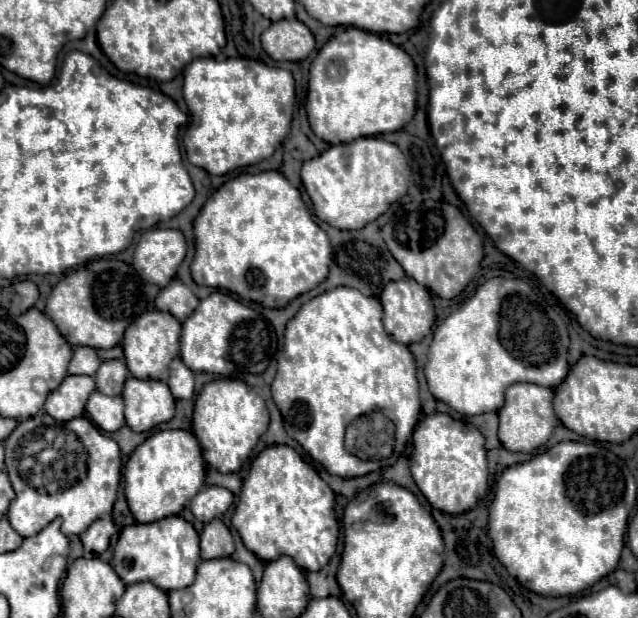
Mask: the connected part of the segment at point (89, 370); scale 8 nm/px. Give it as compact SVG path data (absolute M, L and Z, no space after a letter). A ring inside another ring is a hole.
M75 347L73 359L69 363L69 375L95 375L101 361L97 353L89 347Z

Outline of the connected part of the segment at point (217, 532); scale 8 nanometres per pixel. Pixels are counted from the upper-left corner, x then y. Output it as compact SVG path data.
M221 519L205 525L201 533L201 559L221 559L235 551L231 531Z

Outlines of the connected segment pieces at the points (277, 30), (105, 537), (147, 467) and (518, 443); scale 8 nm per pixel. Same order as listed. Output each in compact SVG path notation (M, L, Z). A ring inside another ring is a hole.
M277 21L263 31L265 53L275 61L303 61L315 49L313 33L299 21Z
M101 517L101 519L93 521L93 525L89 525L89 529L79 535L79 539L87 553L99 555L109 547L113 533L117 533L117 527L113 525L111 517Z
M157 431L131 453L123 477L125 497L137 523L153 523L161 517L177 515L203 487L205 461L201 457L201 447L189 431Z
M515 383L505 391L505 405L499 409L499 441L507 451L531 453L543 447L557 425L553 411L553 389L533 385L533 383Z

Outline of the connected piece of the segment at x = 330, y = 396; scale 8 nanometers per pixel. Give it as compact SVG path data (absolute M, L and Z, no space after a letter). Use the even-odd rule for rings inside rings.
M335 287L331 291L321 293L319 297L307 301L297 315L287 323L285 329L285 349L277 365L277 375L271 383L273 401L277 403L285 431L293 437L305 453L321 463L331 475L351 479L361 477L371 471L377 471L383 463L379 461L361 461L355 455L349 455L343 447L345 427L359 415L369 411L383 411L389 419L393 419L397 427L397 445L395 457L401 457L405 451L415 425L421 419L421 403L419 403L419 385L415 375L415 359L407 345L393 341L383 331L383 309L375 297L365 297L361 291L351 287Z

